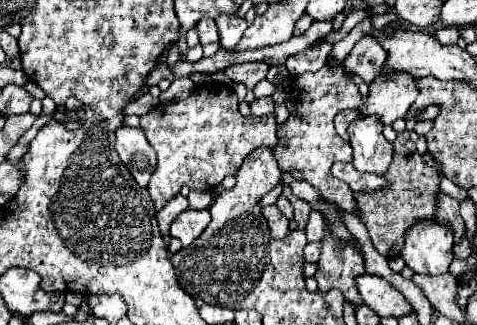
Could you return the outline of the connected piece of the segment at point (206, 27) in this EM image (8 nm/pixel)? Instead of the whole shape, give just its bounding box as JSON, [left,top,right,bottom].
[195,19,219,45]

